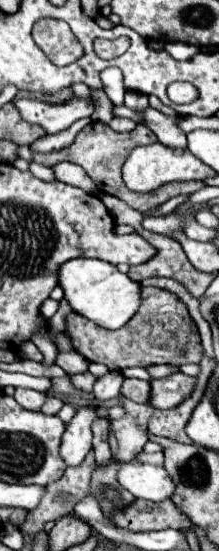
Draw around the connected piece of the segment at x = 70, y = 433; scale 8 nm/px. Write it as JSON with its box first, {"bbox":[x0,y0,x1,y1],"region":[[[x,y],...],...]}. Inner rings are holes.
{"bbox":[59,407,95,467],"region":[[[81,407],[67,425],[59,449],[59,455],[67,467],[81,465],[87,453],[91,451],[91,421],[95,419],[95,407]]]}

